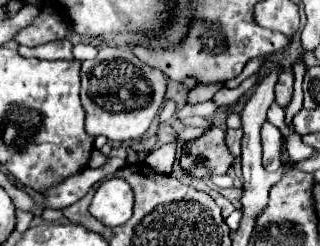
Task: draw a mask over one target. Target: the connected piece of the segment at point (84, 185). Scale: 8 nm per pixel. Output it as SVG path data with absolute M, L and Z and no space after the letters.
M109 158L101 168L95 168L95 170L85 168L83 172L69 176L61 184L57 184L45 192L45 206L47 208L65 208L65 206L81 200L95 182L99 182L107 176L113 176L115 170L123 168L123 166L125 166L125 160Z

